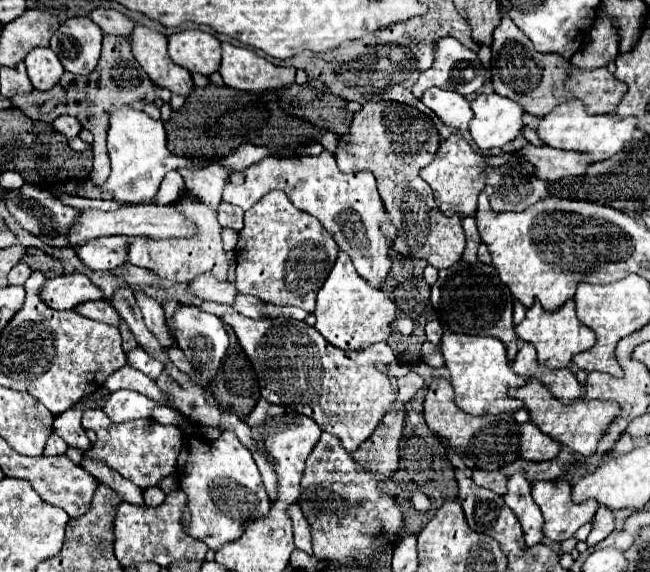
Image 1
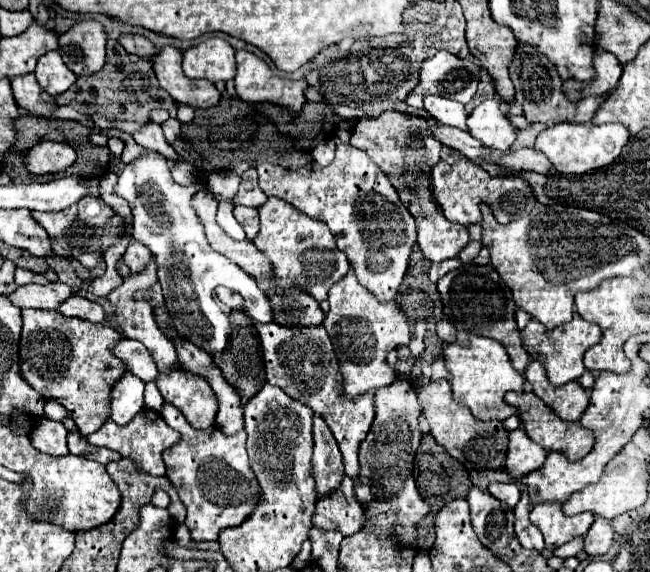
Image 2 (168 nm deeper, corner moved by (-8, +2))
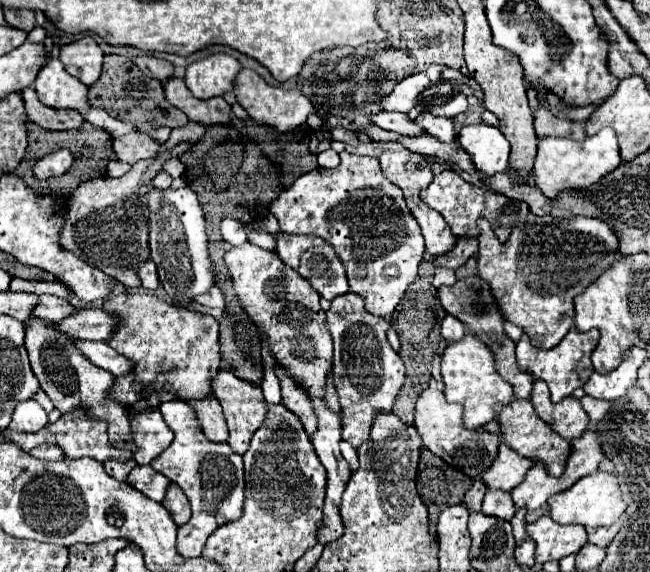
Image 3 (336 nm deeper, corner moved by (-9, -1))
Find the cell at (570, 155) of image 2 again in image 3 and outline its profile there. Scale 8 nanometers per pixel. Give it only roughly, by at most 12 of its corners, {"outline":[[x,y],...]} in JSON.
{"outline":[[612,129],[582,143],[544,137],[534,185],[550,199],[620,165]]}

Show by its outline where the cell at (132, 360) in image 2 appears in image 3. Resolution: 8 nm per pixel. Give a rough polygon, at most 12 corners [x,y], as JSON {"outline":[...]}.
{"outline":[[72,341],[96,367],[114,377],[128,373],[126,357],[120,357],[104,341]]}

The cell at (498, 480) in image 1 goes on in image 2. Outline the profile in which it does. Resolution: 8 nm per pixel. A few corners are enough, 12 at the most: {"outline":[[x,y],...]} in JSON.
{"outline":[[491,482],[487,488],[495,498],[511,508],[521,498],[513,482]]}

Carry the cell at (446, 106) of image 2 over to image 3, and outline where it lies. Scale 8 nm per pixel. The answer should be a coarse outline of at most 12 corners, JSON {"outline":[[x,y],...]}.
{"outline":[[420,113],[416,125],[438,141],[456,139],[452,119]]}

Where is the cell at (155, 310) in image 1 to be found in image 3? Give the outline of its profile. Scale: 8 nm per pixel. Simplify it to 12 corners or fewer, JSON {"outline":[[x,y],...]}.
{"outline":[[220,371],[214,397],[244,455],[266,417],[260,385]]}

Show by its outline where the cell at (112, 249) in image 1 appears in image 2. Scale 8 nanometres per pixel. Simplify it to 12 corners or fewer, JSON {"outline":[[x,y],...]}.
{"outline":[[133,240],[123,254],[131,272],[147,264],[151,252]]}

